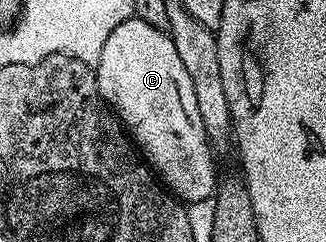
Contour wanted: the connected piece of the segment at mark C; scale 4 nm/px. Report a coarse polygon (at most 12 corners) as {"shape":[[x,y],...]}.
{"shape":[[125,19],[98,91],[183,204],[216,191],[212,147],[169,34]]}

